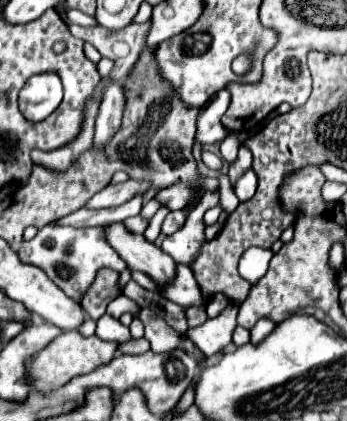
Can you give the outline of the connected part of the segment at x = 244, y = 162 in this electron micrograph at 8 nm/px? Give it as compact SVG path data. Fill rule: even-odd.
M240 148L240 150L238 150L238 158L236 158L236 160L230 164L230 168L228 168L228 176L230 176L232 188L234 188L236 182L250 170L250 166L252 166L252 154L248 154L248 150Z

